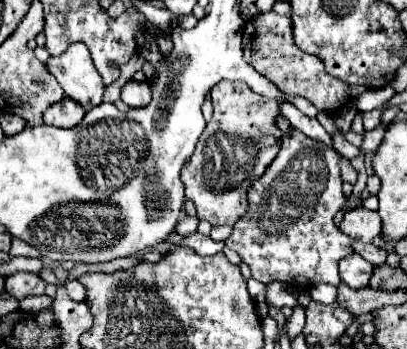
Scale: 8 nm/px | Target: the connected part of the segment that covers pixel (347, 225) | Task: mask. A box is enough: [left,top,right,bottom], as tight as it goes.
[339,207,381,243]

